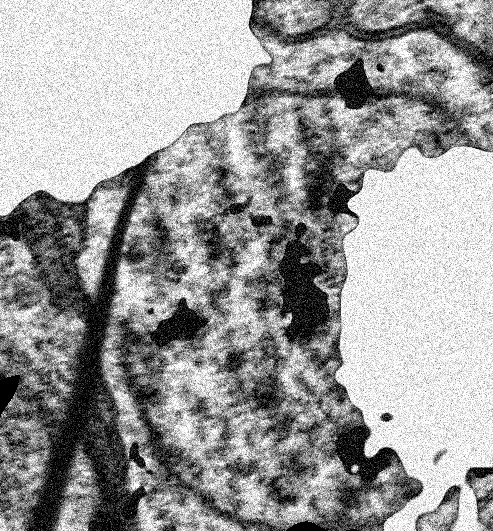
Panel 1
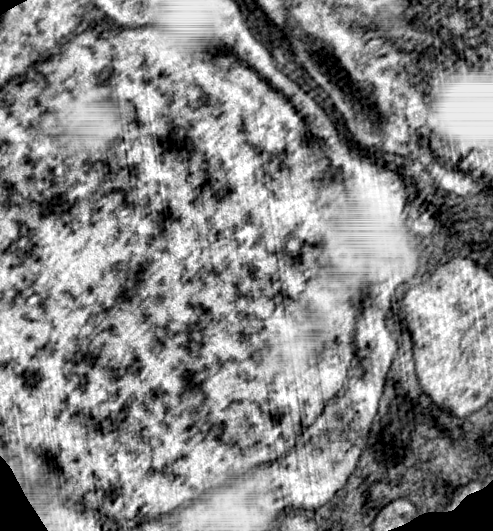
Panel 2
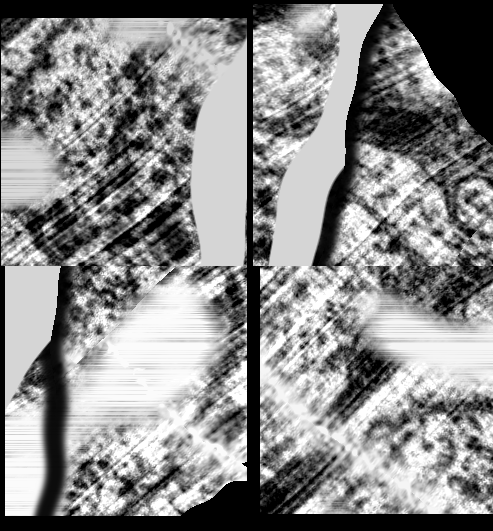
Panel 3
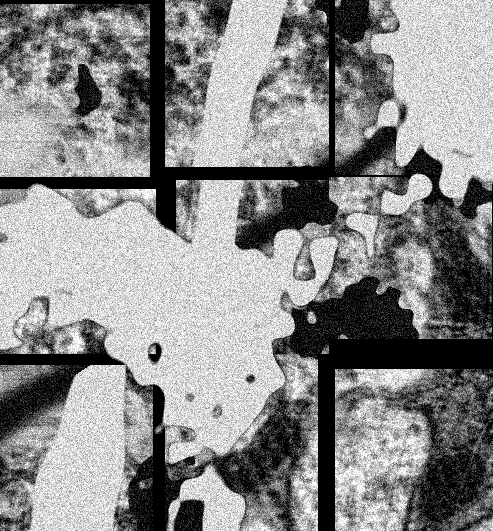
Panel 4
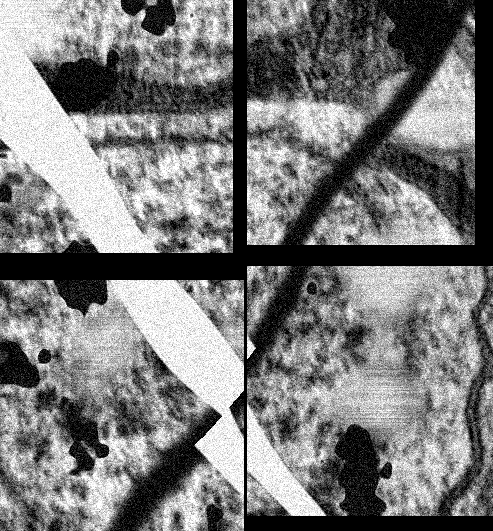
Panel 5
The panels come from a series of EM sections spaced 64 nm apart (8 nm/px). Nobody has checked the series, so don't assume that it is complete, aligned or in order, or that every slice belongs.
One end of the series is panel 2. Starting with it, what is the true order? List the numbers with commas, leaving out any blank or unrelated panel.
2, 1, 3, 5, 4

